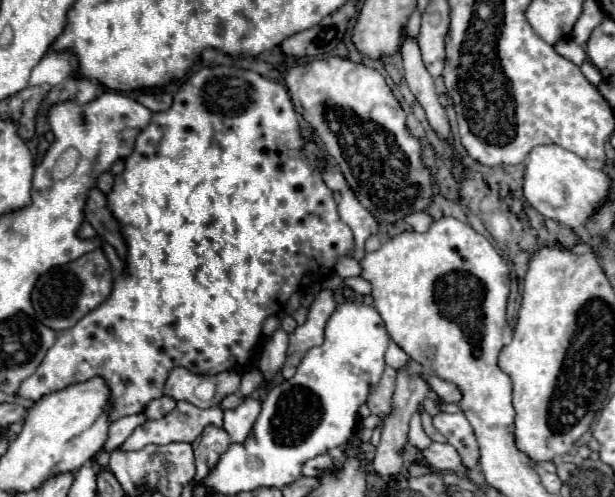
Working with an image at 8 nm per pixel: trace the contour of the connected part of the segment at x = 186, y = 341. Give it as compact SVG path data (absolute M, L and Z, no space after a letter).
M224 64L214 68L202 68L192 74L174 94L174 102L166 112L156 112L152 122L142 130L134 142L132 154L126 158L126 170L116 176L114 188L108 194L108 210L120 224L120 232L126 240L128 254L126 254L126 268L120 276L116 276L112 292L106 302L102 302L96 310L88 312L82 320L74 324L74 328L56 334L56 344L48 350L44 362L38 366L34 376L26 378L20 384L18 396L26 400L40 400L46 394L64 390L66 386L86 382L94 376L102 376L108 384L108 420L114 422L118 418L140 414L144 412L146 404L154 398L162 396L166 378L174 366L186 366L186 370L204 376L216 376L226 370L244 372L248 364L256 360L258 346L262 344L262 326L268 316L274 316L282 303L286 303L291 295L301 288L304 274L316 274L318 278L328 278L334 272L334 264L340 256L346 256L352 248L352 230L340 220L332 190L324 184L316 158L314 158L314 144L306 144L300 136L300 122L294 112L294 104L284 84L266 80L264 76L252 70L238 70L236 66Z

